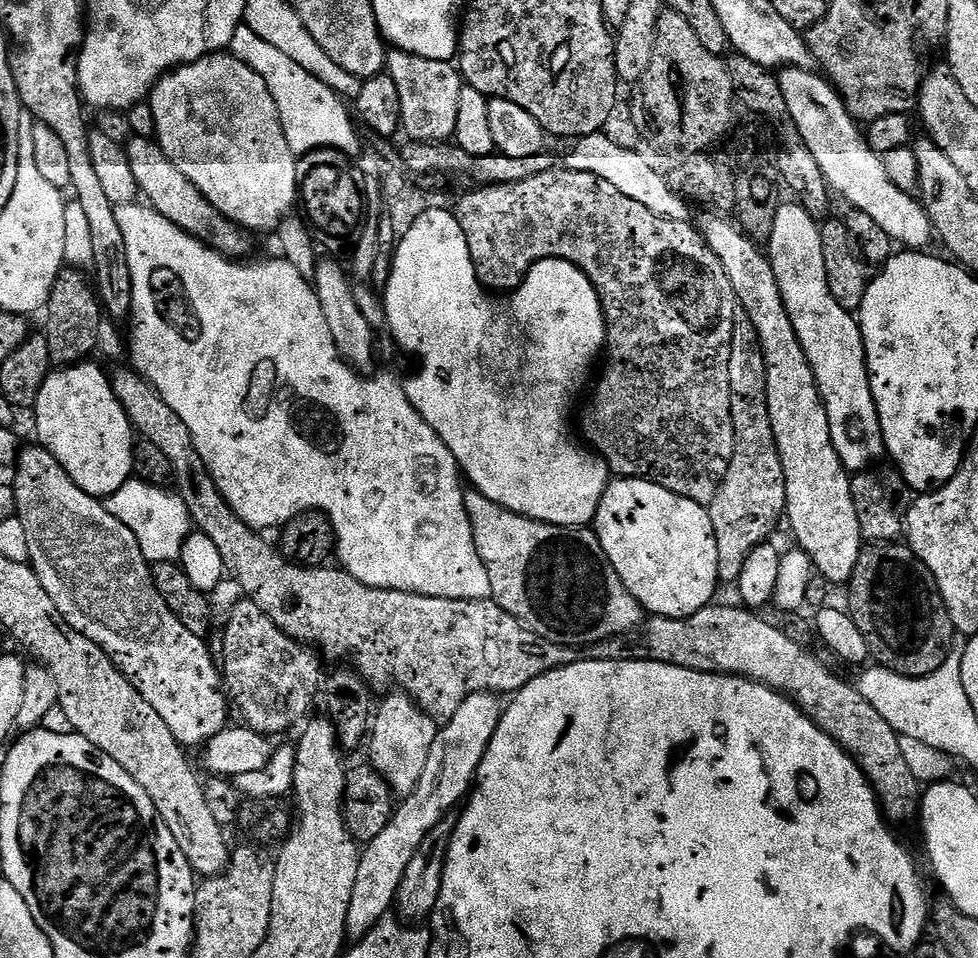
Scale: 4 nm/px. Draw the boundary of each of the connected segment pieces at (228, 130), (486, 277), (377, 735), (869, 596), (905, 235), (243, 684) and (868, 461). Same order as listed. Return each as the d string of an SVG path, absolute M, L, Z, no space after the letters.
M227 51L213 52L161 76L152 87L150 103L156 143L166 158L198 186L214 210L252 234L279 229L280 223L293 215L292 207L298 204L298 158L290 150L290 142L286 142L274 94L270 94L270 86L266 86L262 74Z
M553 170L546 174L536 174L534 178L528 178L526 182L514 184L493 184L491 186L473 187L473 192L468 192L454 207L454 215L458 226L462 226L462 234L466 234L466 246L470 250L470 258L474 262L474 270L480 283L485 289L504 288L500 290L515 290L519 288L520 283L524 281L525 272L532 268L538 262L543 260L565 260L574 266L578 266L578 270L582 270L582 274L586 274L586 278L590 278L590 282L596 288L596 293L600 299L600 305L604 311L604 330L606 333L606 357L608 361L604 364L604 373L600 376L600 381L596 384L596 393L592 396L592 401L588 404L588 413L584 416L584 436L589 440L587 443L599 455L603 456L604 461L608 463L609 473L616 478L627 478L630 480L649 480L658 486L662 486L666 490L670 490L674 494L678 494L682 498L690 498L694 502L705 506L714 502L714 494L718 494L718 490L722 486L722 482L726 478L726 470L732 461L734 454L734 446L736 445L736 435L734 434L734 418L730 414L730 350L732 349L732 335L738 327L738 301L734 294L734 286L730 286L730 278L726 274L726 270L722 266L722 262L714 254L714 250L709 244L704 243L703 235L699 227L693 226L688 220L671 220L670 218L662 218L658 214L654 214L654 210L646 210L646 206L642 206L642 202L634 202L634 198L626 198L626 194L622 194L622 190L618 190L614 186L610 186L610 182L606 182L602 178L598 178L594 174L586 174L585 172L569 172L567 170Z
M396 690L384 701L379 701L375 709L370 729L370 745L372 744L371 767L388 783L397 797L408 796L418 786L418 778L422 778L422 769L430 759L430 746L434 746L434 738L438 731L437 721L419 708L403 691Z
M865 543L860 551L858 566L846 585L846 591L846 611L852 617L854 626L862 630L862 638L866 638L871 659L879 667L889 668L903 676L929 676L944 665L948 653L952 651L957 631L946 610L946 602L938 590L934 574L930 574L928 567L912 553L907 543Z
M781 68L778 75L786 110L828 179L829 189L837 197L845 196L855 211L870 214L897 245L908 250L927 249L927 244L934 240L934 233L923 204L916 196L908 196L890 182L881 153L868 145L861 125L849 114L840 93L816 70Z
M240 598L233 606L232 617L224 630L222 680L231 703L240 707L247 727L276 738L291 724L299 725L311 710L312 699L321 691L320 664L321 657L309 645L287 636L252 600Z
M784 202L780 205L774 221L774 232L766 245L766 255L778 278L778 290L782 290L786 314L790 314L790 322L794 322L794 334L798 334L798 342L810 362L810 370L826 406L834 450L838 450L838 458L849 473L866 472L880 462L875 460L885 459L886 449L874 394L868 381L868 359L864 353L864 339L857 317L842 310L842 306L834 302L834 294L830 294L830 286L826 282L826 261L822 258L820 224L799 202L791 203Z

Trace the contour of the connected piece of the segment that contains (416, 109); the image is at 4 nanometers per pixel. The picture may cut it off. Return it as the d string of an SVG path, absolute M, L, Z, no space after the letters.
M392 50L386 56L386 75L398 86L400 123L407 139L422 144L448 142L458 126L458 96L466 87L455 63L431 60Z

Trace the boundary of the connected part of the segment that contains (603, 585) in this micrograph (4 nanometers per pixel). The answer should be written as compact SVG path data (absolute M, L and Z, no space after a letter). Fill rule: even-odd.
M475 490L465 491L464 505L470 518L478 558L482 558L486 574L490 574L491 599L502 606L502 610L534 630L534 634L555 644L586 650L612 636L637 631L645 623L644 607L636 601L634 594L630 594L630 590L626 590L614 566L608 564L606 550L602 550L602 542L598 542L591 527L567 528L531 520L498 506L498 502L490 502L490 498Z

